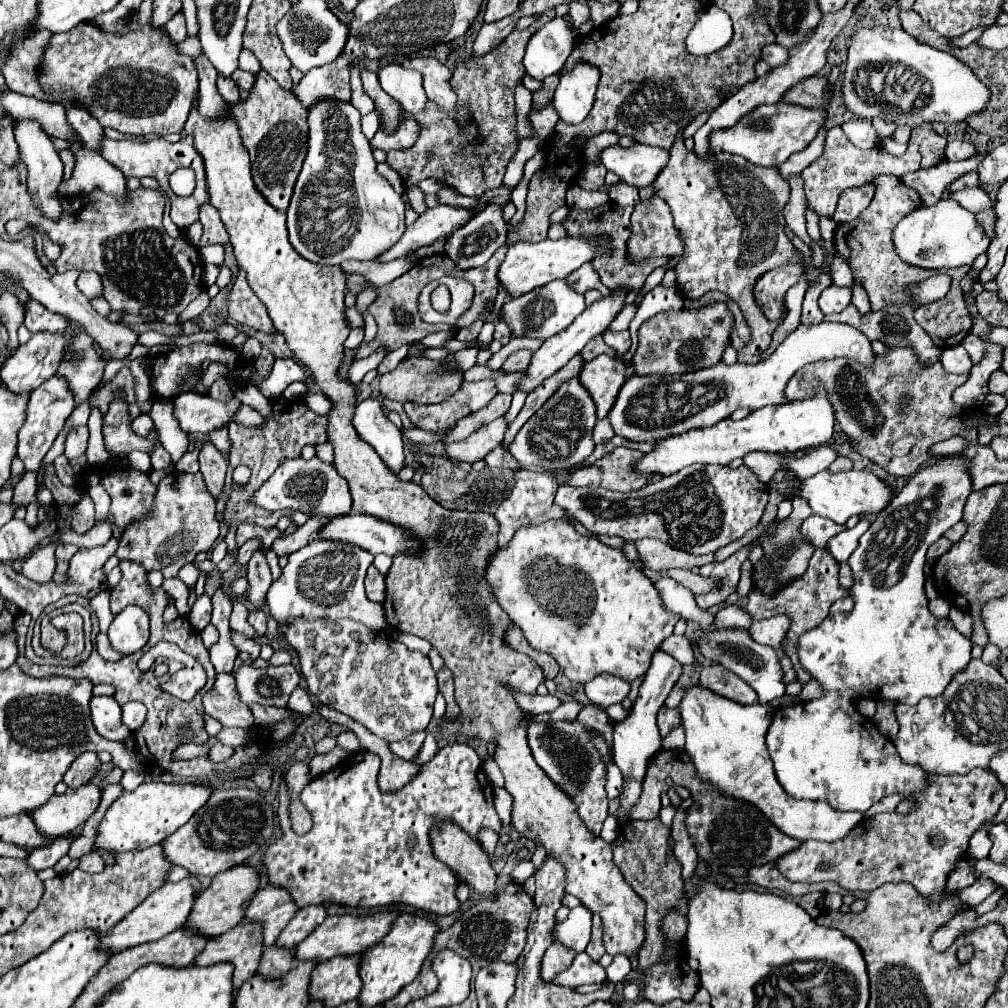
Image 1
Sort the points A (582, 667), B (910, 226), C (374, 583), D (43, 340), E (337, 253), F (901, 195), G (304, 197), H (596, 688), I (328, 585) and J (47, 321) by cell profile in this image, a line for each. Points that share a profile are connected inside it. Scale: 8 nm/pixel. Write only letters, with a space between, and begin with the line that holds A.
A
B
C
D
E G
F
H
I
J

